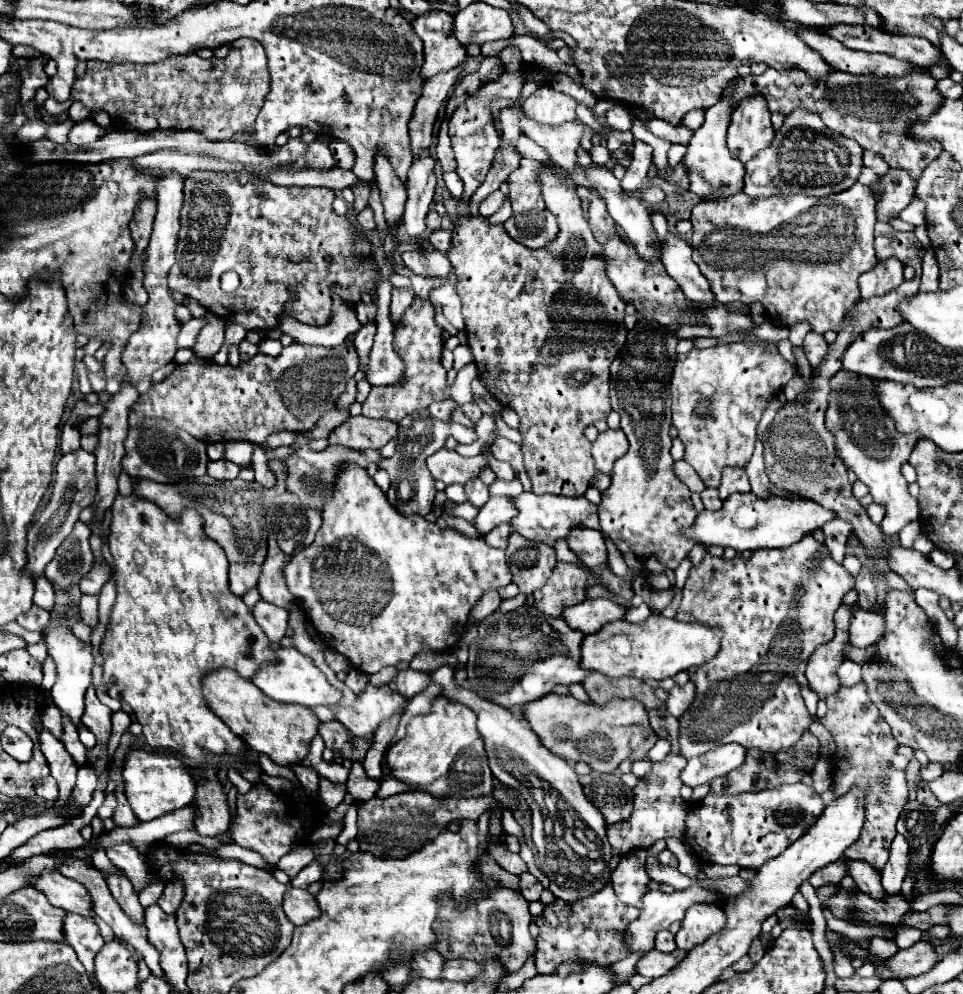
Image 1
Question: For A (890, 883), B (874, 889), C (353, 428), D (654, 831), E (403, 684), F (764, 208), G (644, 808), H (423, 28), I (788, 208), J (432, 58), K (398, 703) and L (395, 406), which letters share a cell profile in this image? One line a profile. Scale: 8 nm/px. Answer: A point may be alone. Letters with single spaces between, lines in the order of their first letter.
A
B
C
D G
E
F I
H J
K
L

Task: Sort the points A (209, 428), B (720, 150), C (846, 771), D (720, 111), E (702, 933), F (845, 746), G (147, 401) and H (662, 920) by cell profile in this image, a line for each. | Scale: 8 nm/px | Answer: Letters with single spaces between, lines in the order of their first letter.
A G
B D
C F
E
H

